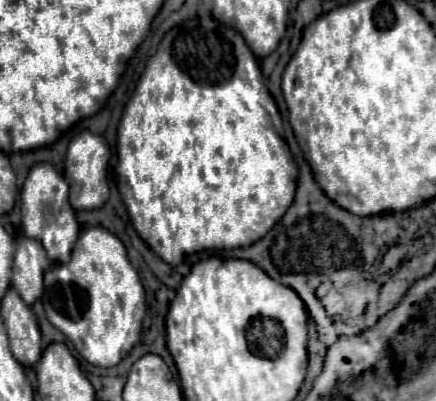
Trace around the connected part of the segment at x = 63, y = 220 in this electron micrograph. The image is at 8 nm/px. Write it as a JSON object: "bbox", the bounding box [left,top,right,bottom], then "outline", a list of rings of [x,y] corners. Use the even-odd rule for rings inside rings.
{"bbox":[20,163,80,263],"outline":[[[38,163],[30,169],[22,193],[20,193],[20,213],[22,213],[22,229],[26,237],[34,237],[42,241],[48,259],[54,263],[68,263],[72,247],[76,243],[80,225],[76,221],[75,210],[69,200],[69,185],[62,173],[56,171],[48,163]]]}

